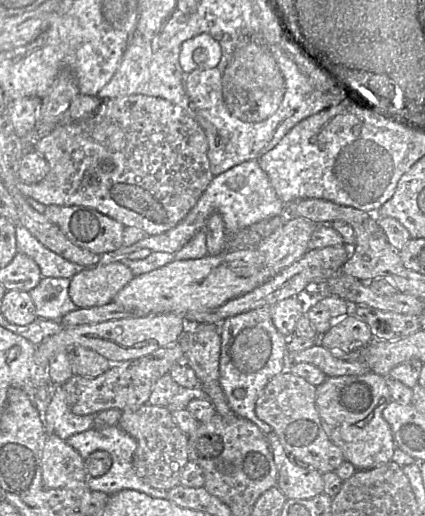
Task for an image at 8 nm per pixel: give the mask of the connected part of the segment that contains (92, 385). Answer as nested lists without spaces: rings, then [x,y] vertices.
[[[177,341],[139,359],[112,363],[102,375],[95,378],[72,376],[62,384],[70,411],[76,415],[96,415],[107,409],[124,411],[147,404],[152,388],[162,376],[169,374],[178,361],[185,361],[184,352]]]

